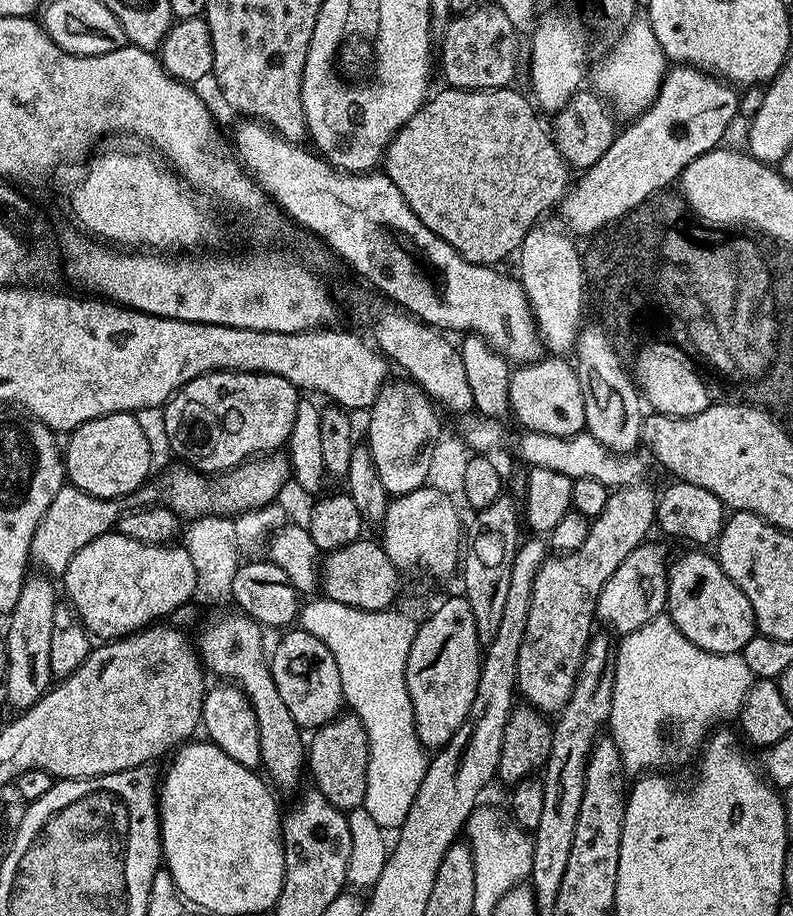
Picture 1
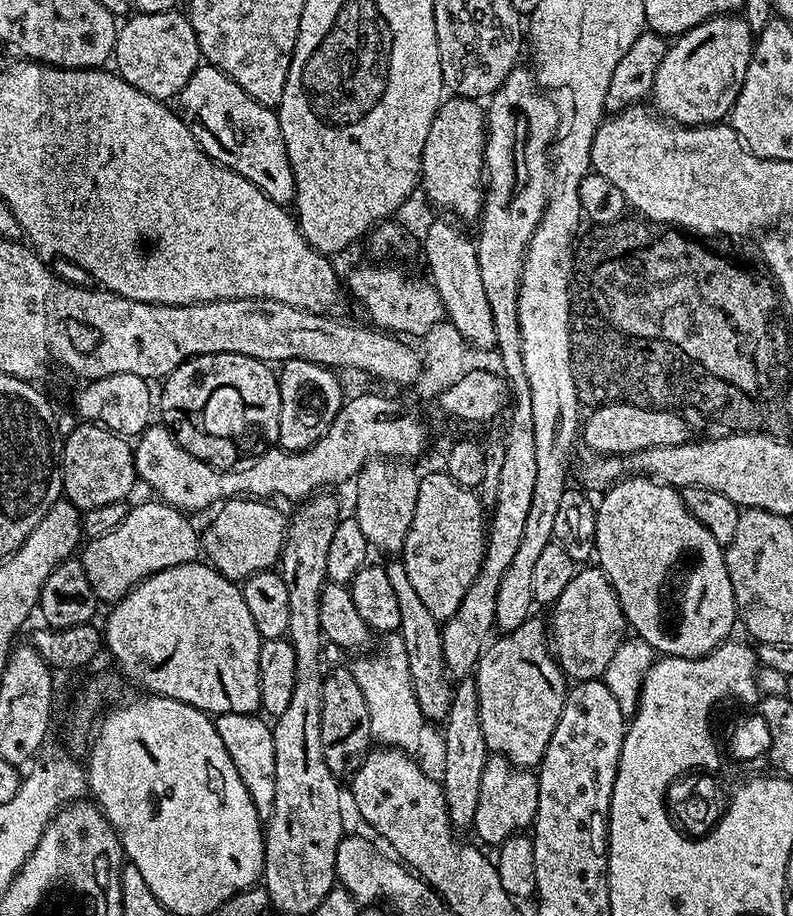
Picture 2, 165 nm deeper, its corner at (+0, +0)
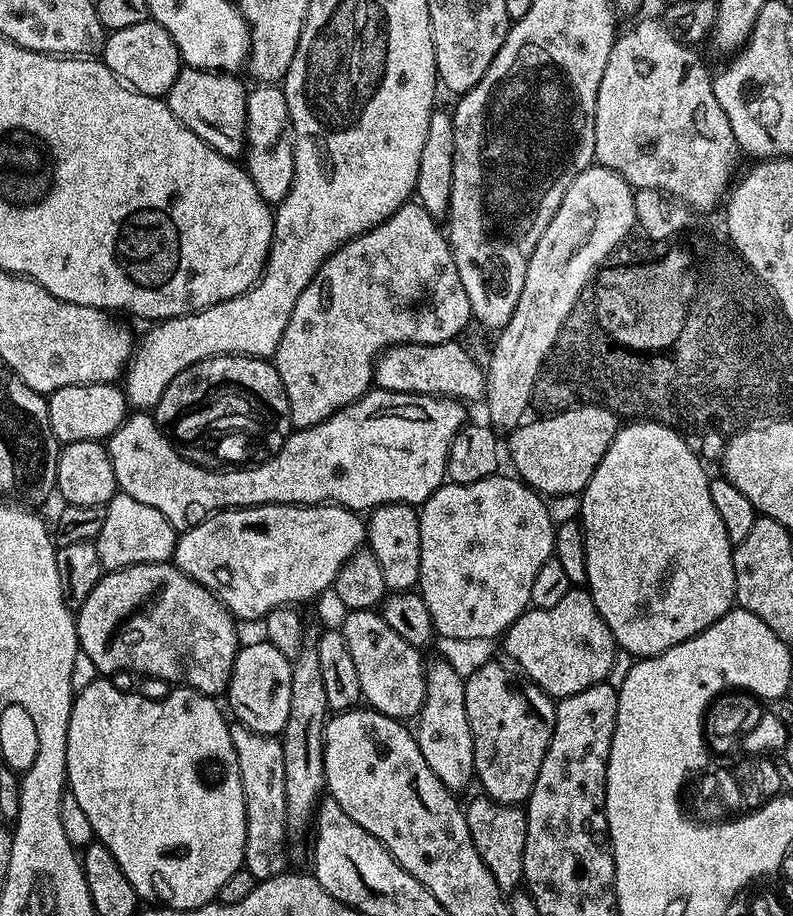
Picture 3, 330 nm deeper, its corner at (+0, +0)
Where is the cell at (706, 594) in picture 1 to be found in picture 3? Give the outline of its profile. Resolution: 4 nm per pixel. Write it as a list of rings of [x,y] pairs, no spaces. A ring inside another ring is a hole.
[[[652,420],[628,422],[617,431],[610,442],[602,462],[594,470],[588,485],[584,487],[580,500],[580,516],[578,523],[584,529],[584,549],[586,550],[586,574],[588,582],[586,591],[591,594],[598,614],[606,622],[610,634],[616,639],[617,649],[631,654],[634,658],[657,656],[690,638],[694,638],[702,630],[709,628],[722,614],[726,614],[736,604],[736,579],[734,578],[734,562],[732,561],[733,543],[726,534],[726,526],[722,526],[722,518],[710,499],[710,486],[708,481],[710,473],[707,472],[705,461],[698,455],[697,449],[692,448],[683,440],[681,433],[667,424],[656,424]]]

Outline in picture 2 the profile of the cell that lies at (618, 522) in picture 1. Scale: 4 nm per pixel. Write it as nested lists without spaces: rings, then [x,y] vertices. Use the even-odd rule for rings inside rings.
[[[533,614],[512,632],[497,635],[497,640],[495,637],[481,654],[474,673],[482,718],[482,738],[486,738],[489,753],[506,756],[517,768],[529,770],[539,765],[546,746],[550,746],[550,734],[554,734],[554,726],[558,726],[558,718],[562,718],[562,706],[569,690],[564,671],[560,669],[560,663],[550,647],[549,625],[545,621],[543,624],[538,616]]]

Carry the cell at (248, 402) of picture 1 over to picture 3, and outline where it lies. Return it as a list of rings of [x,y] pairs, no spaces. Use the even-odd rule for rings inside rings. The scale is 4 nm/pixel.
[[[215,356],[209,360],[199,360],[194,366],[186,366],[182,374],[177,374],[174,382],[162,390],[162,398],[158,398],[154,409],[155,420],[172,420],[180,408],[188,408],[192,400],[200,400],[216,380],[236,380],[236,399],[246,404],[250,398],[259,400],[261,407],[271,409],[269,414],[273,419],[287,419],[288,399],[282,386],[282,378],[278,378],[275,363],[258,356]]]

